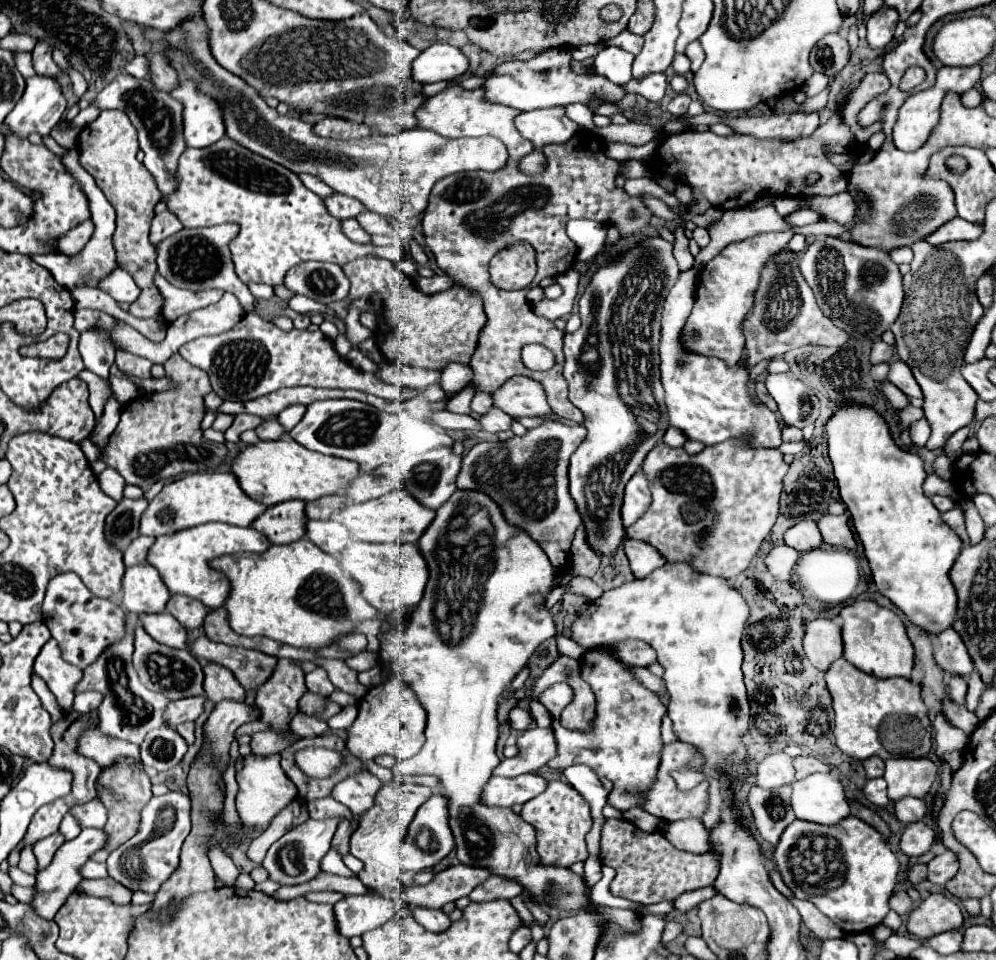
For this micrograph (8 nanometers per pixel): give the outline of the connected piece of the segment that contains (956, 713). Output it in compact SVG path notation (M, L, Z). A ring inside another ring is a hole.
M950 699L944 701L944 713L950 719L950 723L960 727L966 735L970 735L978 727L978 717L974 713L970 713L966 707L954 705Z

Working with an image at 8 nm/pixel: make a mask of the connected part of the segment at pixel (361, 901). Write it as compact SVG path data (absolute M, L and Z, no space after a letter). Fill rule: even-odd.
M376 893L364 895L346 895L334 905L334 919L338 933L346 939L354 935L364 935L388 919L392 919L398 911L398 901L382 899Z

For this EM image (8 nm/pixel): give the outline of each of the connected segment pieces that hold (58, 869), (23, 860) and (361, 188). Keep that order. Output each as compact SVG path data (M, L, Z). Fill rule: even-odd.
M88 827L88 829L82 829L82 833L80 833L76 839L66 841L66 843L56 851L52 863L50 863L46 869L42 869L42 871L38 873L38 877L36 877L36 895L34 895L32 907L36 909L36 913L38 913L40 917L44 917L44 919L54 919L56 911L62 907L62 903L66 901L66 897L68 897L68 895L78 887L78 883L84 879L84 877L80 875L80 867L82 867L86 861L90 861L90 857L92 857L96 851L104 849L104 845L106 845L106 833L104 833L104 829L92 829L92 827Z
M27 846L20 853L20 867L22 871L34 875L36 873L36 857L34 856L32 846Z
M202 17L198 19L190 19L184 25L180 25L174 31L168 31L164 37L166 41L172 45L170 59L172 65L180 65L184 71L186 79L194 79L200 83L202 91L212 95L214 99L218 99L218 103L224 107L224 121L226 121L226 135L238 143L242 143L244 147L248 147L250 151L272 159L274 163L280 163L284 167L288 167L292 173L300 175L300 173L310 173L316 175L318 179L322 179L328 187L332 187L336 193L348 195L358 199L368 211L374 211L378 215L384 217L394 217L394 219L412 219L424 213L426 205L428 205L428 195L430 189L434 187L436 181L460 173L460 171L500 171L502 167L506 167L508 163L508 151L506 145L496 139L496 137L458 137L458 139L446 139L434 131L426 131L426 129L412 129L412 131L402 131L396 137L394 135L368 135L362 139L350 139L350 141L338 141L338 139L322 139L318 135L314 135L312 125L304 123L296 117L286 117L280 115L276 109L268 107L264 103L264 99L248 85L244 83L240 77L232 75L230 71L226 71L224 67L220 67L216 63L216 59L210 53L208 41L208 27L204 23Z

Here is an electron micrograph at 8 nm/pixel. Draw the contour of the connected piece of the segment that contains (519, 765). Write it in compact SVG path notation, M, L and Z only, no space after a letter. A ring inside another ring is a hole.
M540 727L528 729L518 739L518 747L520 747L520 755L512 757L512 759L504 759L494 769L494 775L516 777L522 773L538 771L556 753L556 743L554 743L554 735L552 735L550 727L548 729L540 729Z

